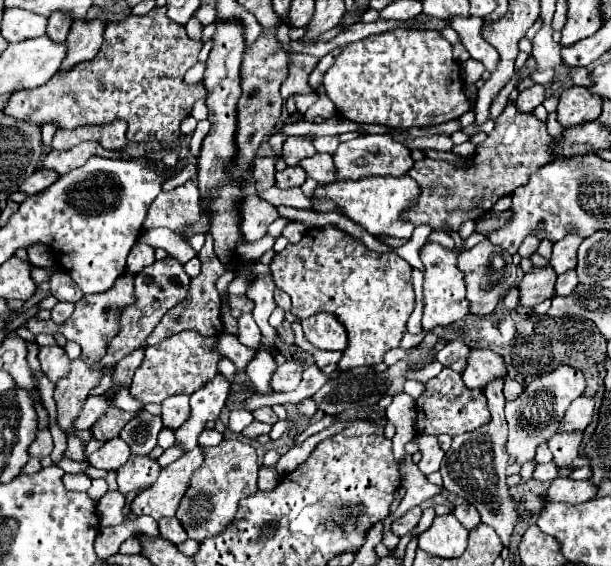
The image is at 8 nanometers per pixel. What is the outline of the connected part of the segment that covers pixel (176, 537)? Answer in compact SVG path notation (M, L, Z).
M172 516L172 518L162 518L162 520L158 522L158 528L160 528L160 536L166 538L168 542L172 542L174 546L186 542L186 538L188 538L186 532L184 532L184 528L182 528L182 524L178 522L176 516Z

